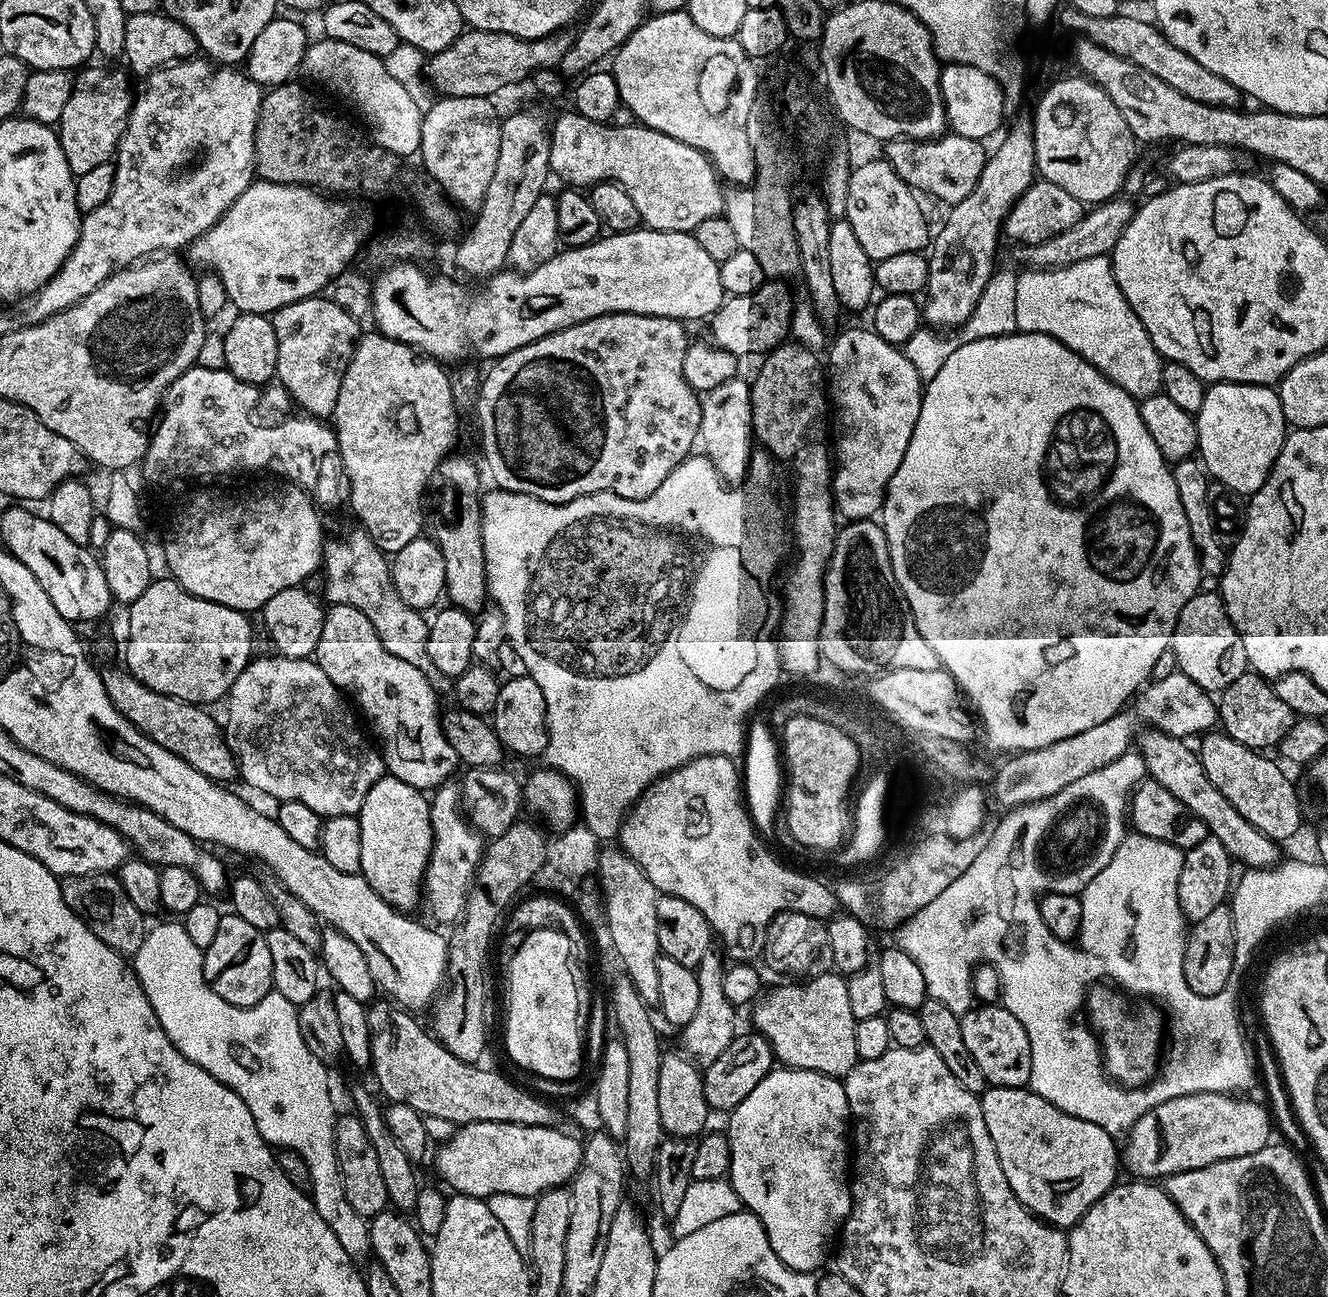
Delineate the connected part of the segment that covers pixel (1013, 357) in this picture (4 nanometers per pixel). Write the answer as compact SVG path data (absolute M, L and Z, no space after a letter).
M1019 330L1008 336L988 337L981 340L963 341L950 358L942 365L933 380L923 385L920 397L920 409L918 410L918 422L914 426L914 434L910 434L910 446L906 446L906 454L902 454L902 463L898 470L894 470L894 478L890 478L888 493L884 495L884 506L878 513L879 523L884 526L886 542L890 550L890 562L894 566L894 578L906 598L906 602L912 611L914 622L930 642L930 650L934 650L939 667L952 675L957 688L966 697L967 703L974 709L975 715L984 723L984 740L996 752L1003 754L1015 754L1029 752L1030 750L1042 750L1042 746L1050 746L1054 742L1062 742L1062 738L1074 738L1074 734L1082 734L1093 726L1106 722L1106 718L1114 718L1121 710L1149 683L1152 671L1156 663L1169 651L1172 642L1172 631L1178 622L1178 614L1182 614L1182 606L1190 602L1196 593L1201 591L1202 573L1200 563L1196 557L1196 547L1190 534L1190 522L1186 522L1186 510L1182 510L1182 501L1178 499L1178 486L1174 486L1173 465L1165 460L1162 450L1150 438L1150 430L1146 430L1146 422L1142 422L1140 405L1136 397L1126 394L1122 386L1118 386L1106 378L1086 358L1082 358L1074 350L1062 346L1058 338L1050 338L1046 334L1034 334L1033 332L1021 332Z

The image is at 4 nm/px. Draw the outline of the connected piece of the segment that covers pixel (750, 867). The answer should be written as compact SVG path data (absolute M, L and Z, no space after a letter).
M699 756L690 762L686 762L680 768L675 768L673 772L667 772L659 780L655 780L636 799L635 806L629 810L624 818L624 825L620 828L618 837L619 847L627 856L634 858L634 862L638 862L638 866L646 874L646 878L650 878L650 882L654 882L657 893L665 896L686 898L686 902L690 902L690 906L698 906L698 910L702 910L706 922L710 922L710 926L713 933L718 937L719 943L721 940L728 947L729 957L727 956L727 959L732 962L752 962L757 959L756 955L759 957L765 951L767 928L770 926L771 920L779 912L790 910L819 918L828 918L833 915L834 905L837 903L833 889L828 884L824 885L822 881L815 880L814 877L807 876L804 872L795 872L794 869L787 868L774 853L768 852L767 846L762 841L764 840L760 832L753 827L752 819L749 816L748 809L745 807L741 769L738 767L737 761L730 756Z

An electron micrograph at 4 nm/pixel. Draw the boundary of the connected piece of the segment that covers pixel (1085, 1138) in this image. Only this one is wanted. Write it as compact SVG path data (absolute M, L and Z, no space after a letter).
M989 1086L980 1096L980 1105L1010 1190L1045 1224L1071 1229L1117 1183L1118 1144L1102 1126L1058 1110L1058 1106L1046 1102L1027 1086Z

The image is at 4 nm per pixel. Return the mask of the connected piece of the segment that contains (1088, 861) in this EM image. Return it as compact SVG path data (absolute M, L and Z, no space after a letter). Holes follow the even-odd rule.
M1130 750L1122 754L1122 758L1114 758L1110 766L1102 766L1102 770L1086 774L1086 778L1078 778L1078 782L1070 782L1066 790L1058 790L1058 794L1050 798L1034 800L1030 804L1020 804L1017 808L1007 809L1003 813L1005 816L991 829L994 838L989 838L986 848L982 850L982 854L992 854L992 884L996 884L996 892L1000 888L1010 890L1014 898L1034 898L1050 892L1079 894L1084 891L1085 885L1101 873L1102 868L1118 850L1119 844L1123 842L1128 820L1128 801L1132 798L1133 790L1145 778L1143 756L1139 751ZM1085 802L1089 805L1097 804L1092 806L1098 809L1098 816L1102 821L1102 827L1094 843L1073 868L1068 868L1065 872L1047 872L1036 857L1040 852L1040 843L1043 842L1044 835L1048 831L1048 835L1053 831L1054 825L1061 817Z

